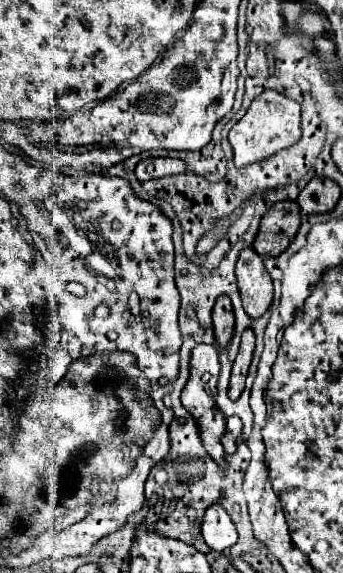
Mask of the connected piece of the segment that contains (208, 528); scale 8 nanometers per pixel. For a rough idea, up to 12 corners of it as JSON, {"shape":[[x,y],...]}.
{"shape":[[220,505],[202,521],[202,535],[216,553],[230,549],[236,527]]}

